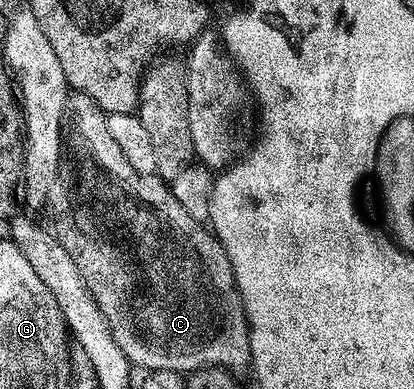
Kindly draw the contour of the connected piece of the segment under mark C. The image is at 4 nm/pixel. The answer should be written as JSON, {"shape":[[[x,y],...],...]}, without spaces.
{"shape":[[[77,91],[69,94],[66,108],[66,146],[62,151],[62,166],[58,172],[59,182],[64,182],[64,212],[60,215],[60,231],[58,238],[62,249],[70,255],[70,261],[74,261],[74,266],[78,273],[82,275],[82,281],[94,299],[113,341],[118,349],[127,357],[129,364],[133,368],[144,367],[145,372],[150,371],[179,371],[181,373],[191,373],[200,370],[202,367],[222,367],[225,369],[237,369],[236,367],[247,368],[252,361],[250,353],[250,337],[248,336],[248,318],[242,305],[242,297],[236,288],[234,273],[222,245],[216,240],[215,234],[205,224],[194,221],[186,209],[182,209],[182,204],[178,202],[178,197],[174,197],[171,186],[159,177],[149,177],[139,175],[126,161],[122,149],[118,149],[118,141],[110,137],[108,128],[108,115],[96,104],[94,97],[86,97],[86,93]]]}

